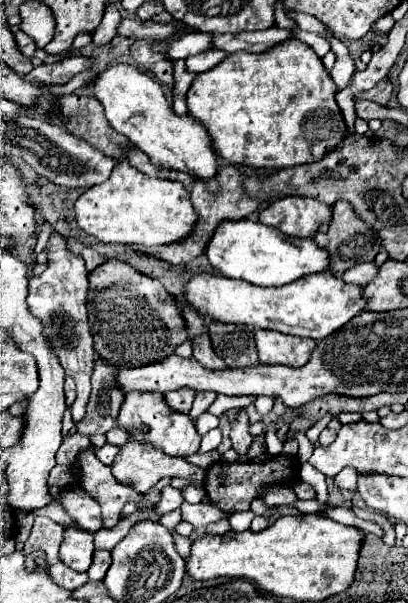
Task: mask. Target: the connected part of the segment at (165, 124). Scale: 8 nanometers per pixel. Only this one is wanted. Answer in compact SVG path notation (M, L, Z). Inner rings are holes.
M115 64L93 80L95 98L103 104L111 128L127 136L137 148L149 154L157 166L189 172L195 178L213 178L217 156L211 148L207 130L191 116L177 116L167 104L161 84L131 64Z

